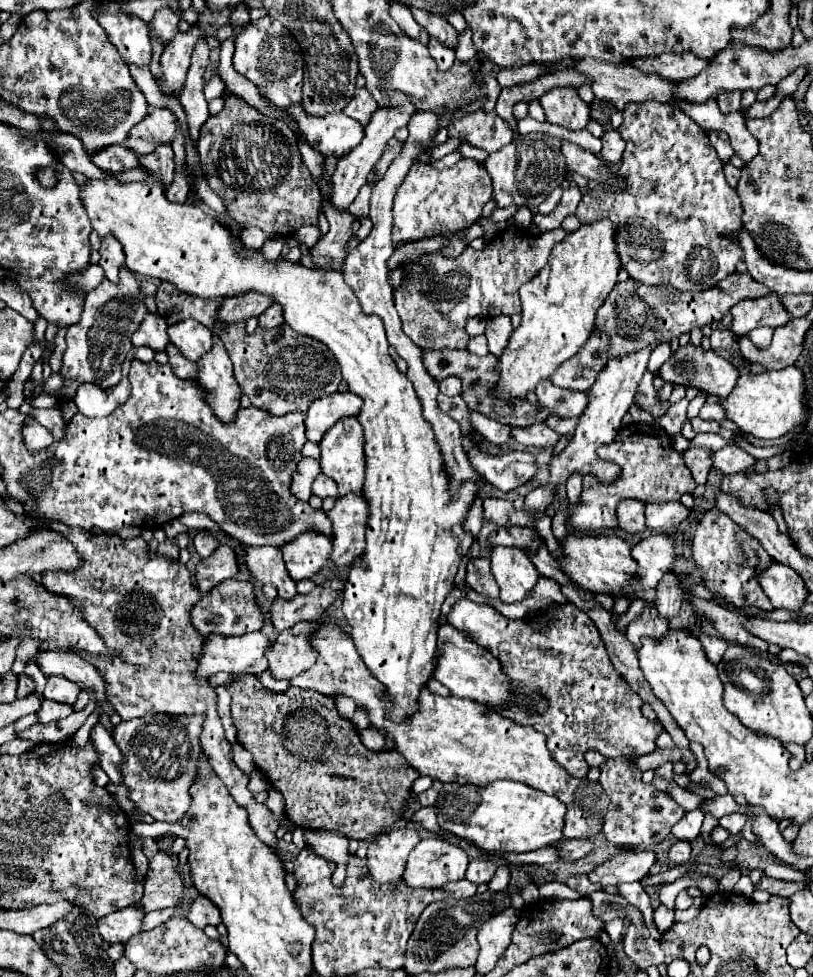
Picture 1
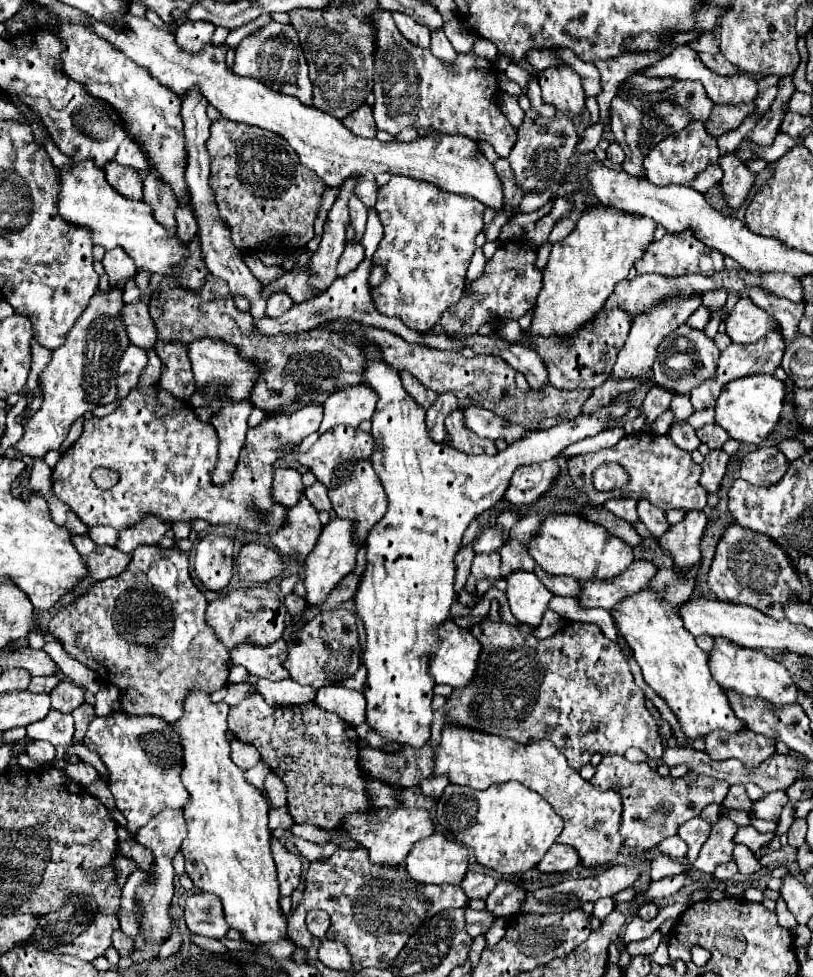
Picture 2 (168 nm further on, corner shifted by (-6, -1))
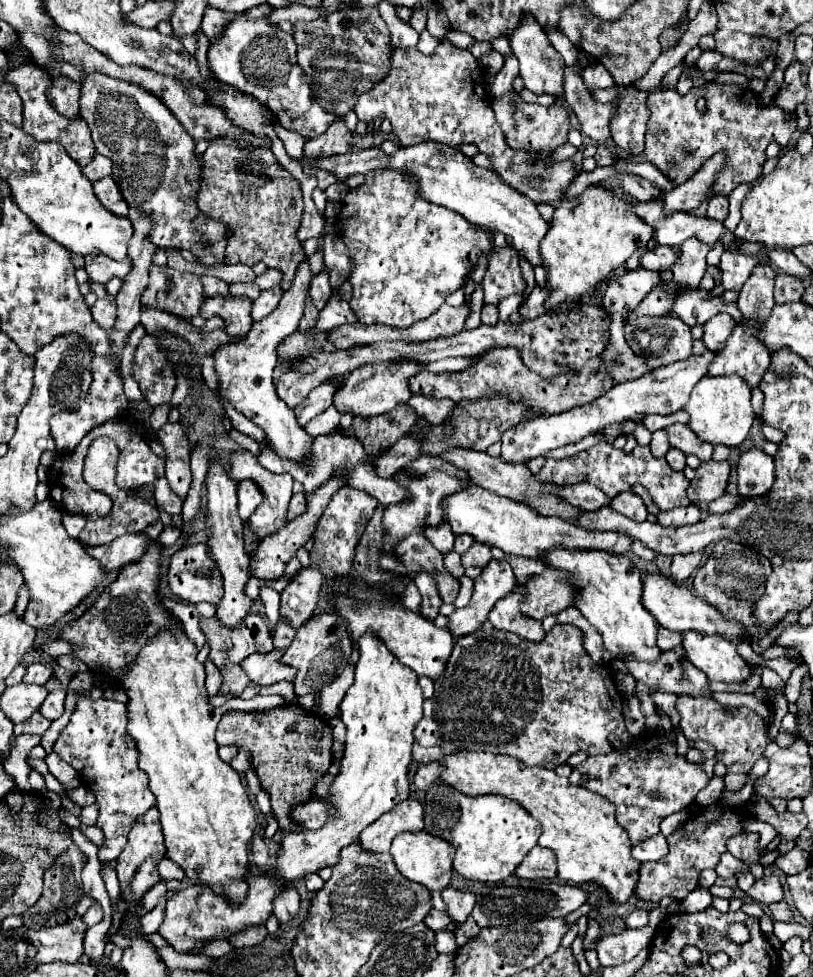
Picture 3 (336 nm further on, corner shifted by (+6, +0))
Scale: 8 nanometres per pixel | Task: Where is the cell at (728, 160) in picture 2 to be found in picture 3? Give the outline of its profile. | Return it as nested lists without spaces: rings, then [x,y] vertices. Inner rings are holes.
[[[715,196],[709,200],[709,208],[707,208],[707,218],[717,218],[717,222],[723,222],[727,218],[727,208],[729,208],[729,202],[727,198],[721,198],[721,196]]]

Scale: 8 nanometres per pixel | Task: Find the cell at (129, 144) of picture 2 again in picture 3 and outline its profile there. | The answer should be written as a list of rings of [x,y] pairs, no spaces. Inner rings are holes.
[[[97,154],[97,156],[83,168],[83,174],[85,174],[85,178],[89,178],[91,182],[97,182],[97,180],[101,180],[101,178],[105,178],[105,176],[111,174],[111,160]]]

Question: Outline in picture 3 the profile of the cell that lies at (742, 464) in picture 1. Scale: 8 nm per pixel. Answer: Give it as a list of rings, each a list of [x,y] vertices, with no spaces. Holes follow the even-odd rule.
[[[753,448],[741,454],[737,464],[737,486],[739,494],[745,498],[765,496],[775,482],[773,458],[763,450]]]

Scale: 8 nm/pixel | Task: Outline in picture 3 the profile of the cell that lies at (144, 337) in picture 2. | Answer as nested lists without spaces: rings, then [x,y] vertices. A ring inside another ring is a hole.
[[[113,296],[99,298],[89,310],[91,310],[91,314],[93,314],[93,320],[95,320],[103,330],[107,330],[107,332],[113,330],[113,326],[115,326],[115,318],[117,318]]]

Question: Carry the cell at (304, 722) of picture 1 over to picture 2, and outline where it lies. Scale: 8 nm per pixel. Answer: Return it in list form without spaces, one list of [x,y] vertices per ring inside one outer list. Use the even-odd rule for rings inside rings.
[[[253,693],[239,705],[231,707],[227,723],[235,737],[243,743],[251,743],[259,751],[261,761],[267,763],[271,771],[275,771],[283,779],[287,787],[287,809],[295,823],[309,823],[321,829],[337,829],[341,827],[341,819],[345,815],[373,809],[373,799],[365,789],[367,777],[359,763],[357,731],[353,725],[345,723],[339,715],[321,709],[317,703],[267,705],[261,693]]]

